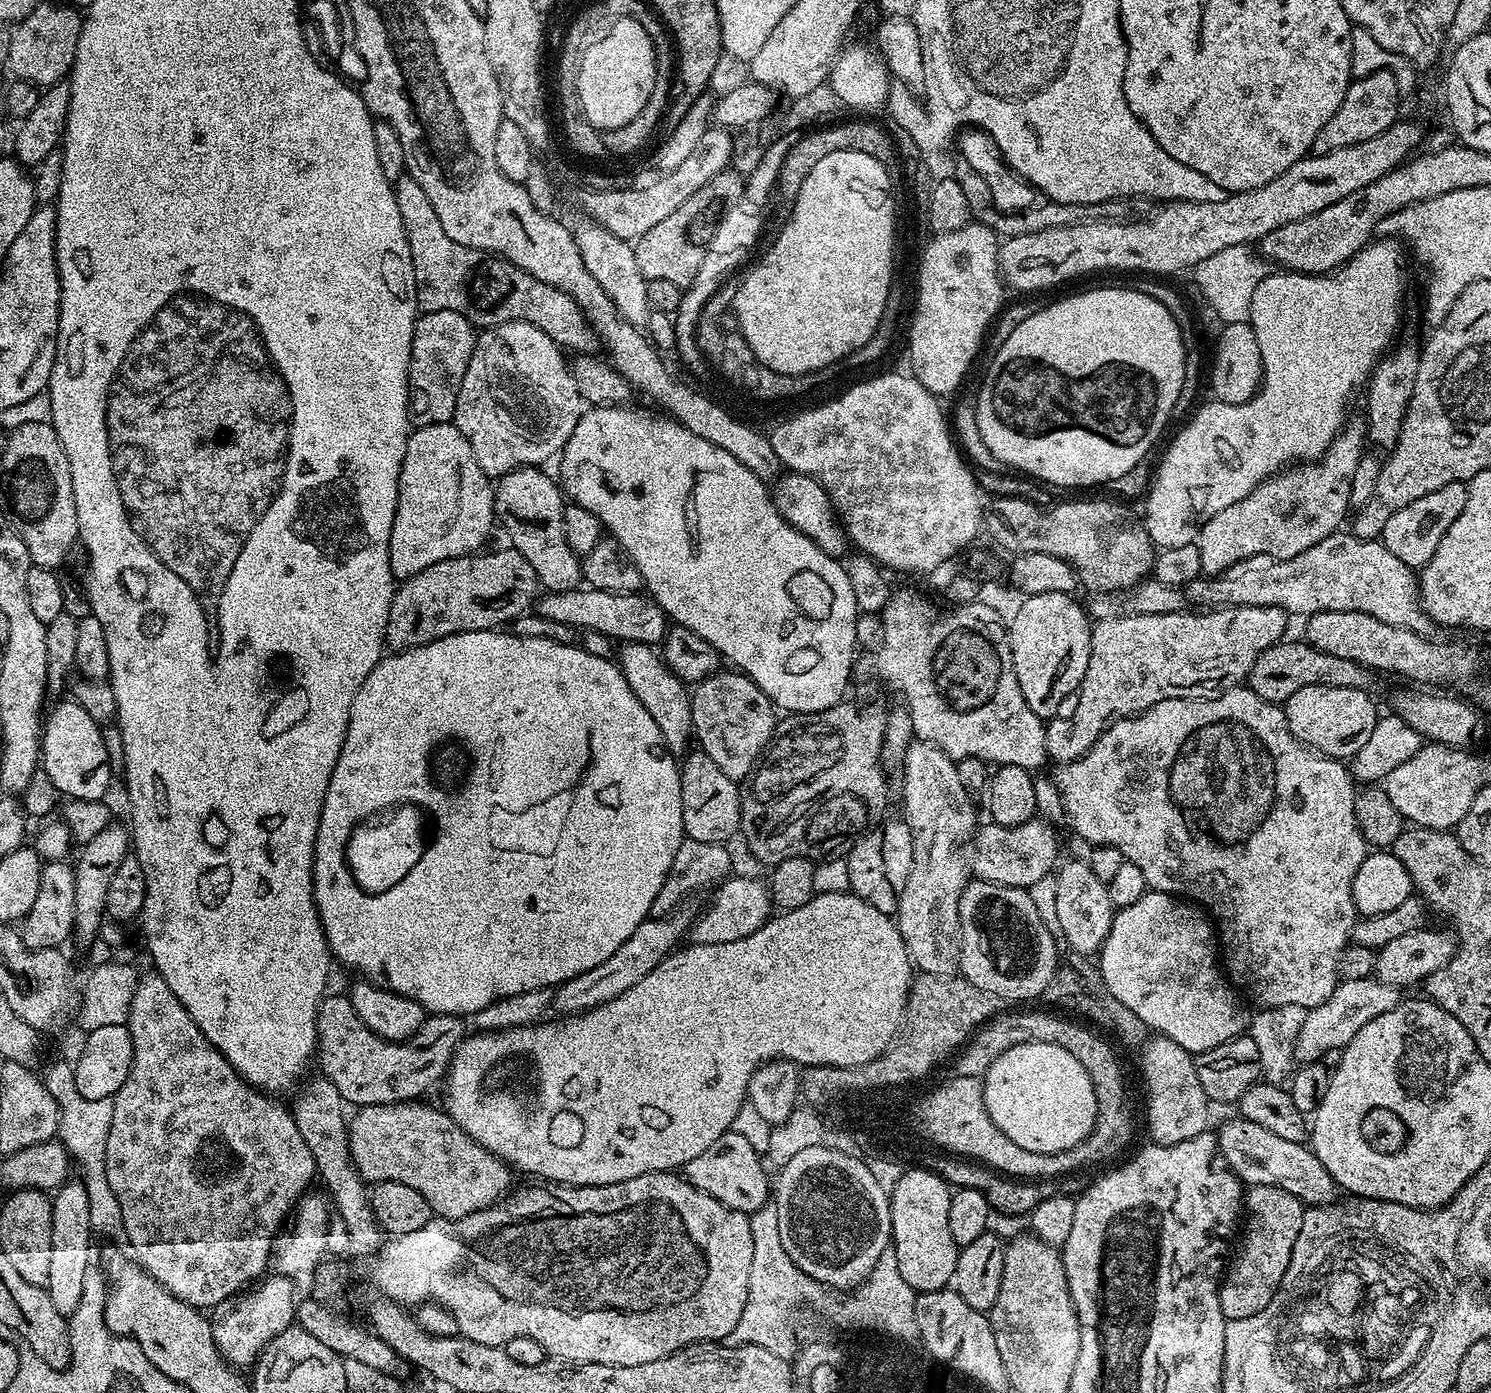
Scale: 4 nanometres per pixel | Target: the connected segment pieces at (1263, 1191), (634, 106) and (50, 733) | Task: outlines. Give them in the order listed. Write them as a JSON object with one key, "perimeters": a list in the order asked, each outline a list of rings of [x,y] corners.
{"perimeters":[[[[1252,1186],[1247,1189],[1246,1219],[1242,1224],[1244,1241],[1236,1256],[1236,1265],[1227,1269],[1220,1285],[1220,1305],[1225,1321],[1254,1318],[1254,1314],[1270,1306],[1270,1298],[1274,1298],[1278,1286],[1285,1283],[1288,1276],[1286,1266],[1290,1266],[1290,1258],[1296,1249],[1304,1209],[1305,1205],[1297,1196],[1281,1188]]],[[[628,15],[622,16],[604,39],[590,46],[582,61],[577,86],[578,98],[590,126],[601,130],[617,128],[626,126],[630,118],[637,116],[652,93],[656,72],[654,56],[652,40],[647,37],[646,30]]],[[[64,699],[42,724],[42,771],[50,774],[61,797],[68,800],[104,800],[114,775],[102,742],[101,725],[90,718],[90,714],[86,714],[84,707],[75,700]]]]}

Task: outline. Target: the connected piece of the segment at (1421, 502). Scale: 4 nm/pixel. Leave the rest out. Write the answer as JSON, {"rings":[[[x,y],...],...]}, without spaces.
{"rings":[[[1450,482],[1450,486],[1442,486],[1442,490],[1434,490],[1434,494],[1426,494],[1426,498],[1418,498],[1418,502],[1410,502],[1410,506],[1402,506],[1398,514],[1386,522],[1382,543],[1394,558],[1398,558],[1407,568],[1423,569],[1434,558],[1434,550],[1438,550],[1438,542],[1450,530],[1450,525],[1458,514],[1462,514],[1462,506],[1466,506],[1468,485],[1464,482]]]}

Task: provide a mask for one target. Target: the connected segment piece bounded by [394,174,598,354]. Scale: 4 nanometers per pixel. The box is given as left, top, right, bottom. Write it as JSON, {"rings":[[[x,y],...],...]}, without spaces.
{"rings":[[[410,175],[398,177],[394,182],[398,214],[402,214],[402,226],[406,230],[406,242],[410,242],[410,258],[414,262],[416,279],[416,307],[421,313],[450,310],[465,316],[473,326],[491,326],[506,322],[526,322],[538,326],[561,349],[573,348],[576,354],[592,354],[597,351],[596,331],[588,325],[583,310],[562,290],[526,274],[518,266],[490,252],[458,246],[454,238],[442,230],[426,190],[414,182]]]}

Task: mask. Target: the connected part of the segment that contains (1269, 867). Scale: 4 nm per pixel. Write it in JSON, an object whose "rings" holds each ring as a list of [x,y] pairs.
{"rings":[[[1247,686],[1234,687],[1222,693],[1217,700],[1163,700],[1145,712],[1114,722],[1086,755],[1063,765],[1059,771],[1054,781],[1064,799],[1067,823],[1072,823],[1073,830],[1088,846],[1105,844],[1114,846],[1114,850],[1122,850],[1124,859],[1134,862],[1134,866],[1142,870],[1151,891],[1187,898],[1207,909],[1218,929],[1218,944],[1222,949],[1226,975],[1245,997],[1248,995],[1250,999],[1257,1000],[1260,1008],[1302,1006],[1309,1009],[1317,1008],[1330,998],[1330,994],[1334,994],[1340,975],[1340,952],[1350,943],[1352,927],[1358,919],[1352,897],[1354,874],[1358,874],[1358,866],[1362,866],[1370,846],[1356,827],[1354,798],[1358,788],[1351,771],[1341,761],[1320,755],[1294,736],[1279,703],[1263,700]]]}

